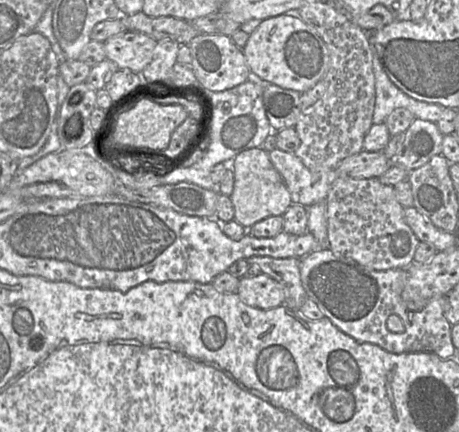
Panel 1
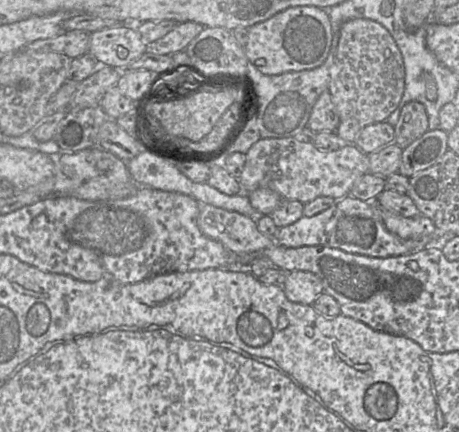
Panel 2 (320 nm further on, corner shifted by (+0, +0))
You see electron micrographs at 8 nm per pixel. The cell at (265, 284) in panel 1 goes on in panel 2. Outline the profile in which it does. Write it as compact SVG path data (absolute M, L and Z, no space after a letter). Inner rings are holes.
M301 270L291 271L282 288L289 301L306 305L312 305L323 293L323 284L319 277Z

